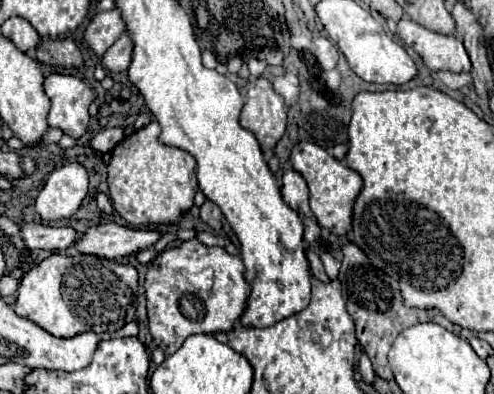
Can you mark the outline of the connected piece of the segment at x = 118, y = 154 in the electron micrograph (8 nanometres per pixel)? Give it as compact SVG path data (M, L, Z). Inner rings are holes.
M151 121L147 127L131 133L125 137L113 151L111 151L111 163L109 163L109 195L113 201L115 211L131 225L131 227L147 227L147 225L175 225L181 221L181 217L193 207L193 195L197 191L195 177L195 159L191 153L169 147L159 143L159 123Z

